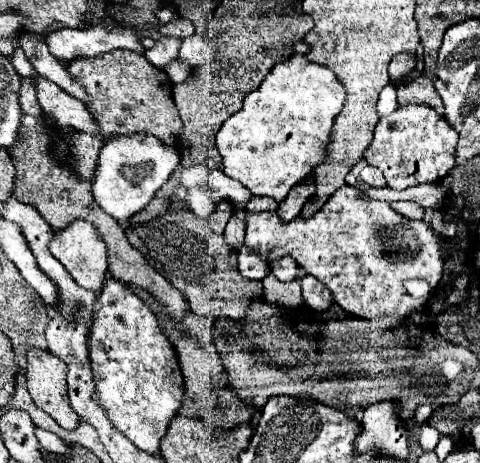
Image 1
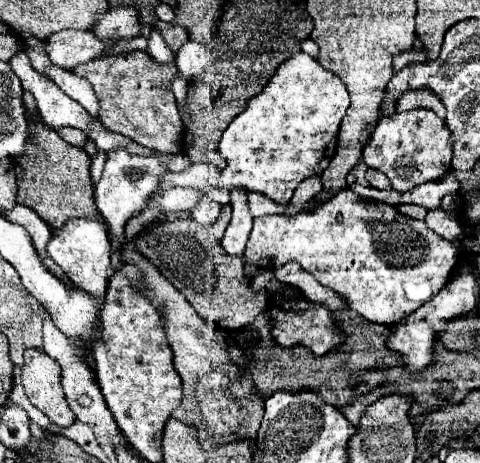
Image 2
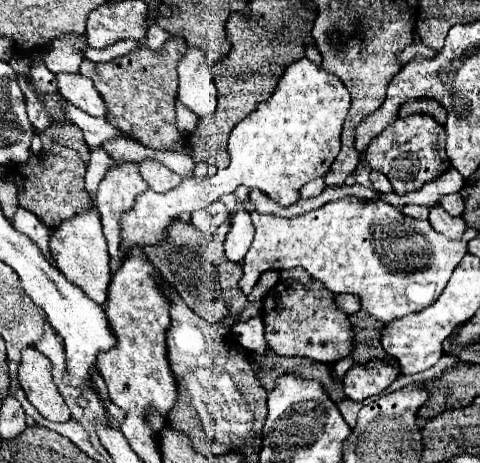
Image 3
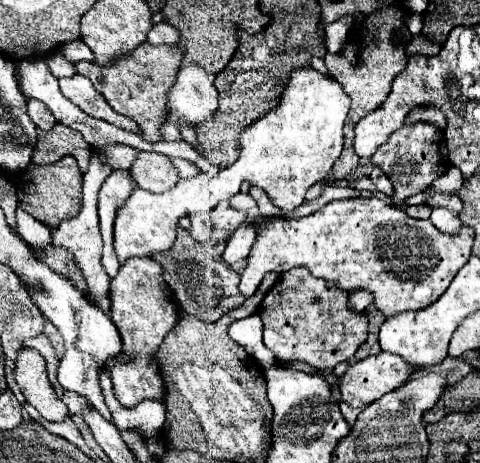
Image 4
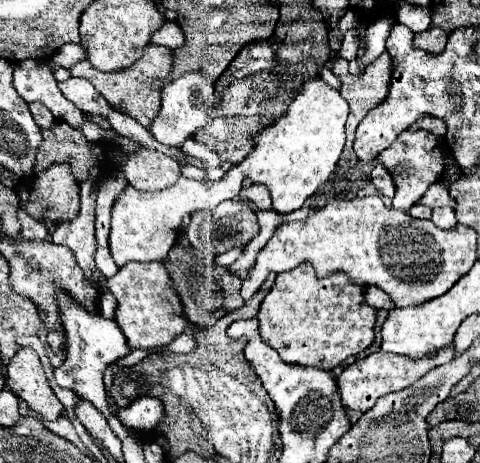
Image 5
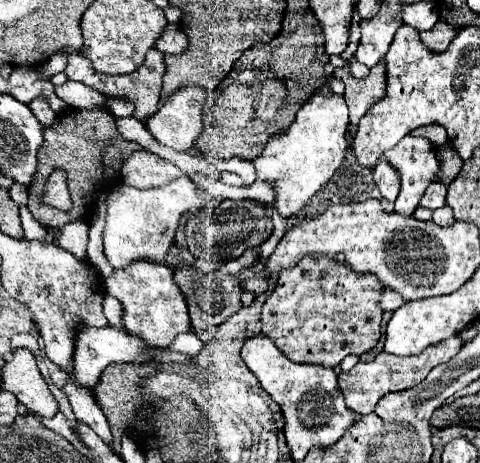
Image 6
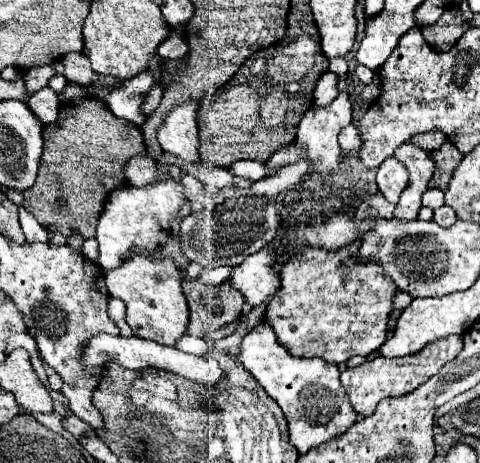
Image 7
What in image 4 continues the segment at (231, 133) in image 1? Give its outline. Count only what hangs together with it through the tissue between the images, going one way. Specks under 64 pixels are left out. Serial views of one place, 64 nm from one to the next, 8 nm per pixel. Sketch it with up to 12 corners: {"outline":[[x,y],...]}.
{"outline":[[312,66],[242,128],[212,180],[132,192],[114,222],[118,260],[164,252],[182,216],[240,184],[282,210],[330,174],[348,94]]}

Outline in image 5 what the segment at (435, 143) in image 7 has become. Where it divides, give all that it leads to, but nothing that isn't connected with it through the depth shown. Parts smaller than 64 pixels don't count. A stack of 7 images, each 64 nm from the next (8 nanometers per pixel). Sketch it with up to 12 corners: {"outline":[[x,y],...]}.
{"outline":[[422,116],[412,128],[428,128],[440,138],[446,124],[438,116]]}

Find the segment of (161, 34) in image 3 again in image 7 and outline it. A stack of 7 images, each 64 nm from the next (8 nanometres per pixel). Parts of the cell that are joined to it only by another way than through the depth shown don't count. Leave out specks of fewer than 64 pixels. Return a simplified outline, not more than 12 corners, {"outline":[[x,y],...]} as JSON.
{"outline":[[178,30],[158,46],[160,58],[180,58],[188,42]]}

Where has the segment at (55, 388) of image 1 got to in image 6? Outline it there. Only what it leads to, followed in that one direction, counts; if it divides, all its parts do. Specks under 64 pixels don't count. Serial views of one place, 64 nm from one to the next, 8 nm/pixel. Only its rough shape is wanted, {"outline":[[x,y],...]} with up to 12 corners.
{"outline":[[18,348],[2,368],[2,388],[36,416],[52,418],[58,402],[36,356]]}

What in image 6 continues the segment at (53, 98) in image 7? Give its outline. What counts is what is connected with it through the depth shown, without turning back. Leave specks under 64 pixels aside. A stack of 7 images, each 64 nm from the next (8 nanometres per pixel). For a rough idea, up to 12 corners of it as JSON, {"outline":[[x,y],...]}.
{"outline":[[32,100],[30,110],[42,126],[50,126],[56,114],[46,100]]}

